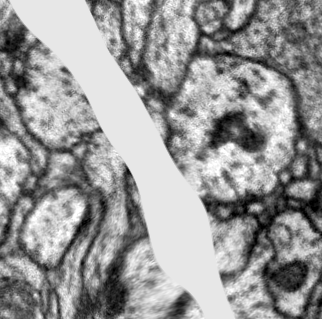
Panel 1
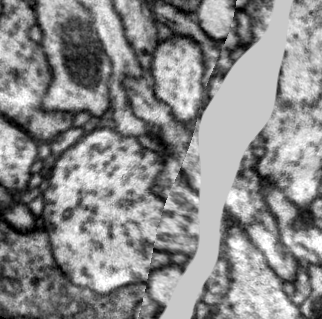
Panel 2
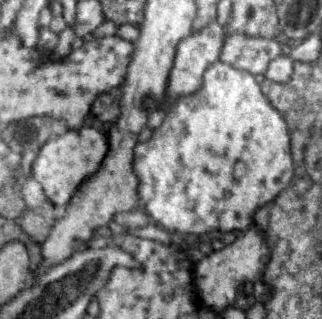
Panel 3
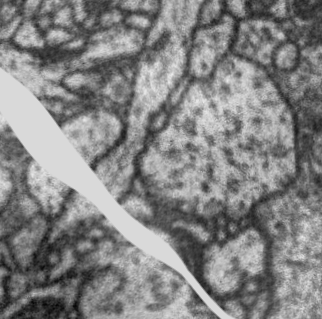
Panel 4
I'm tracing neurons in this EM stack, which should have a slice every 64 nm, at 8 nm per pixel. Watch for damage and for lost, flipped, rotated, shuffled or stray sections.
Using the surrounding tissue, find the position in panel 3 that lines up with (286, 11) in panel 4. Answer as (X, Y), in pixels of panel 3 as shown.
(277, 22)

